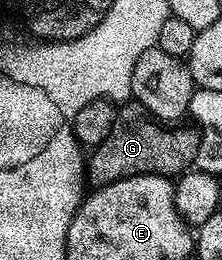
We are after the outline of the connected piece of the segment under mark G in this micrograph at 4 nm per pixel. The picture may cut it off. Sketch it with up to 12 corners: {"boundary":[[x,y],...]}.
{"boundary":[[141,102],[116,111],[87,155],[87,185],[183,174],[195,125],[161,122]]}

